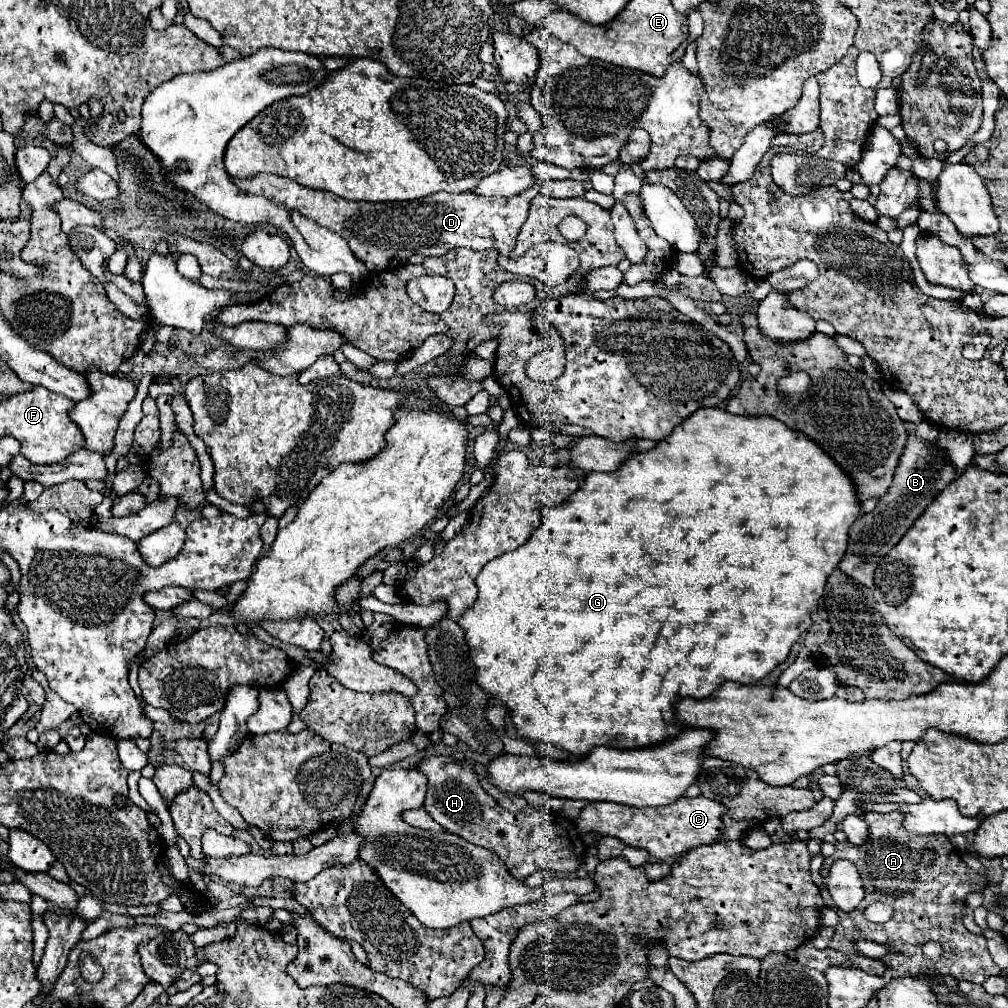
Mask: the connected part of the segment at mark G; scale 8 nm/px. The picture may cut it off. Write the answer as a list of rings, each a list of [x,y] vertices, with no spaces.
[[[703,407],[699,411],[695,411],[691,417],[687,417],[681,425],[677,425],[673,429],[673,433],[659,441],[655,449],[647,451],[647,453],[635,453],[631,457],[627,457],[621,467],[617,471],[611,473],[589,473],[583,481],[583,485],[561,505],[557,507],[545,507],[541,511],[541,523],[539,527],[533,531],[533,535],[527,539],[525,545],[521,545],[519,549],[501,555],[499,559],[493,559],[491,563],[487,563],[483,567],[483,571],[477,575],[475,583],[479,587],[479,597],[475,607],[467,609],[457,623],[463,625],[465,633],[467,633],[467,641],[471,647],[471,661],[477,667],[477,683],[489,691],[495,699],[503,701],[509,709],[511,709],[511,717],[513,723],[519,731],[519,735],[523,739],[539,739],[545,743],[551,743],[559,749],[565,749],[573,755],[587,755],[595,745],[605,745],[605,747],[615,747],[615,749],[635,749],[635,747],[643,747],[643,745],[655,745],[661,743],[669,737],[675,737],[677,733],[681,733],[681,725],[675,719],[675,711],[673,705],[681,699],[681,697],[695,697],[695,699],[705,699],[709,697],[715,689],[719,689],[725,681],[735,681],[735,683],[755,683],[759,679],[763,679],[775,665],[779,665],[781,661],[787,659],[791,645],[799,639],[801,633],[805,633],[811,627],[811,613],[817,609],[817,603],[823,595],[827,577],[833,573],[833,569],[839,565],[839,561],[845,557],[847,551],[847,541],[849,541],[849,529],[855,523],[855,519],[861,517],[861,501],[857,497],[855,491],[855,483],[853,479],[843,471],[843,467],[839,467],[839,463],[835,463],[831,459],[831,455],[827,455],[827,451],[823,447],[819,447],[813,439],[809,439],[807,435],[799,433],[799,431],[791,431],[785,423],[779,423],[779,419],[771,419],[771,417],[749,417],[749,415],[733,415],[725,409],[717,409],[717,407]]]

